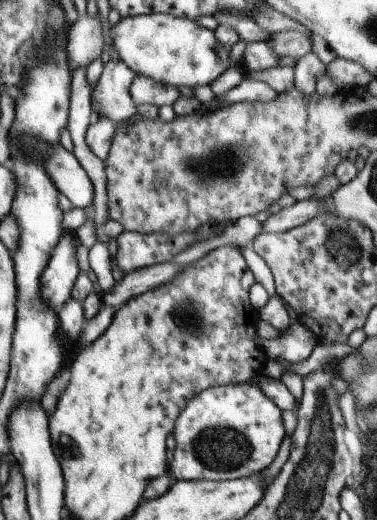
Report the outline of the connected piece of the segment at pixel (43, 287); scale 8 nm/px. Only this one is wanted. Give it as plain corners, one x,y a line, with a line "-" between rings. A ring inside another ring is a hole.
65,232
54,254
51,254
52,258
48,262
48,268
44,270
40,284
40,296
44,304
48,304
50,308
62,306
66,299
71,297
72,289
80,274
76,260
78,245
76,234

